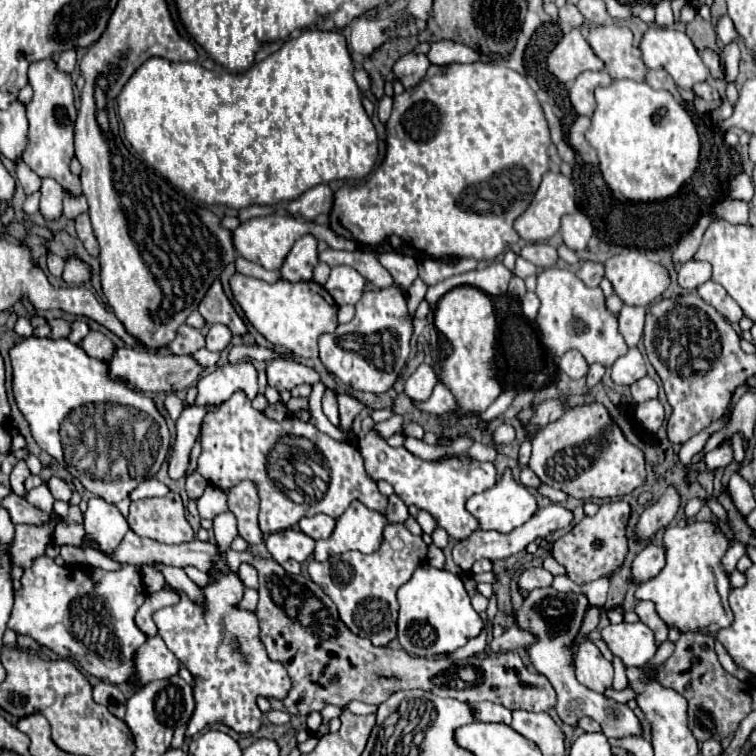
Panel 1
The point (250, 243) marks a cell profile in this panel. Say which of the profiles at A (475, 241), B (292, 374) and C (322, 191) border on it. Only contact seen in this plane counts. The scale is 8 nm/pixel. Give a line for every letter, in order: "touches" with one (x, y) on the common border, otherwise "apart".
A: touches (342, 236)
B: apart
C: touches (299, 216)

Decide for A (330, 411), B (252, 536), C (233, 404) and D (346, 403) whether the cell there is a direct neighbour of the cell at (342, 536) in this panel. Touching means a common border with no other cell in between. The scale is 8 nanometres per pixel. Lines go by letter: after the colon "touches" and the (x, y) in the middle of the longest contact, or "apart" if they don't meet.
A: apart
B: apart
C: touches (364, 505)
D: apart

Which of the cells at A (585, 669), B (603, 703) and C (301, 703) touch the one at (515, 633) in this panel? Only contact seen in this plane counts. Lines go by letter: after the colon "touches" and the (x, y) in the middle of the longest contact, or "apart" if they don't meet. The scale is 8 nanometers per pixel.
A: apart
B: touches (529, 630)
C: touches (501, 652)

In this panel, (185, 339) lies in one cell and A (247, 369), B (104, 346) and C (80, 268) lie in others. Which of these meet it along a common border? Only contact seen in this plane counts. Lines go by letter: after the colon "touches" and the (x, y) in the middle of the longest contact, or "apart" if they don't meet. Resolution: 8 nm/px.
A: apart
B: apart
C: apart

